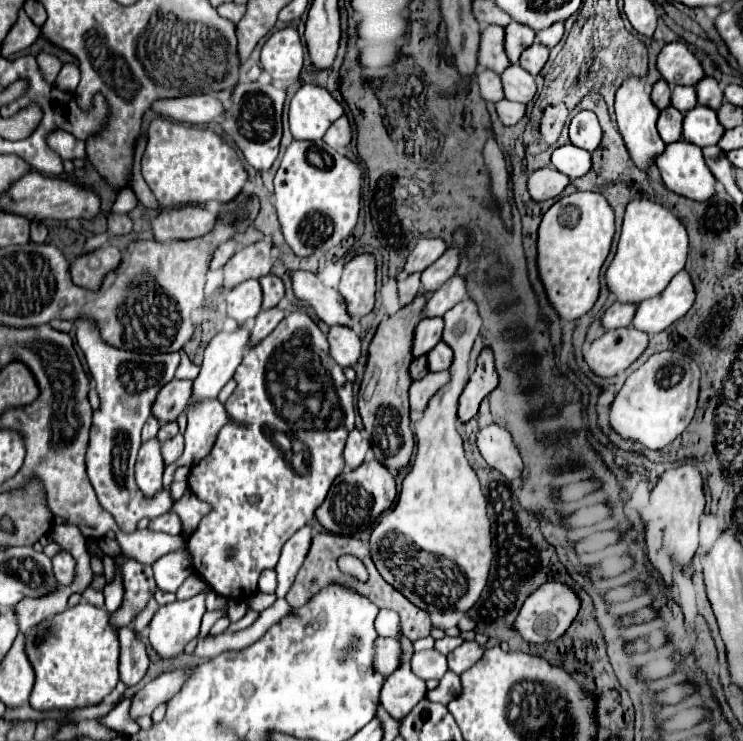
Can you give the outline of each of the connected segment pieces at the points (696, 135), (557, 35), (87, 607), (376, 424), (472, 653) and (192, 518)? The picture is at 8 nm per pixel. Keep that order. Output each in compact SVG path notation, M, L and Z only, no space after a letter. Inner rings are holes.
M696 106L684 114L684 130L682 138L690 144L696 144L700 148L718 144L722 138L724 128L720 126L716 112L706 106Z
M556 22L556 24L552 24L552 28L544 28L544 30L536 32L536 42L544 44L546 48L552 48L552 46L556 46L560 42L562 32L564 32L564 24Z
M80 602L74 608L50 616L38 626L26 632L26 656L34 668L36 682L30 694L30 706L40 712L48 710L76 710L84 706L100 704L118 682L118 632L108 622L110 614L102 608L96 608L88 602Z
M420 290L412 304L402 306L394 316L384 320L374 334L368 348L368 362L362 378L362 386L358 392L358 410L364 422L366 432L370 434L374 456L396 474L402 466L410 462L414 450L414 434L410 430L408 418L408 388L412 384L408 366L412 362L412 340L416 324L422 320L424 304L430 296L424 296Z
M476 640L462 642L456 650L448 654L448 668L456 674L462 674L464 670L472 668L480 660L482 654L484 654L484 646L476 644Z
M186 492L180 500L174 502L172 512L176 512L180 516L182 536L190 536L196 530L200 518L208 512L208 504L200 502L192 492Z

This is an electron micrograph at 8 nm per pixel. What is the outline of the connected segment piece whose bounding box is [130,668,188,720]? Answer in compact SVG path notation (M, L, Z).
M188 668L176 670L176 672L166 672L166 674L158 676L156 680L148 682L140 692L134 694L132 704L130 704L130 718L138 720L144 714L152 714L152 710L158 704L168 702L180 690L186 676L188 676Z

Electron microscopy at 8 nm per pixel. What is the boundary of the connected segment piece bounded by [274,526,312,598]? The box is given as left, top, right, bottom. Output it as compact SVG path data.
M304 526L284 544L280 560L274 568L276 574L278 574L278 588L276 588L278 598L284 598L288 588L292 586L296 572L302 566L306 552L310 548L310 540L312 540L312 530L310 530L310 526Z

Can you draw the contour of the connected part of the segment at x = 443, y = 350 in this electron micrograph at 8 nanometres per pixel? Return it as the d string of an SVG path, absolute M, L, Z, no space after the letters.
M438 342L428 352L428 368L430 372L438 372L438 370L448 370L450 366L452 366L452 350L448 348L448 344Z

